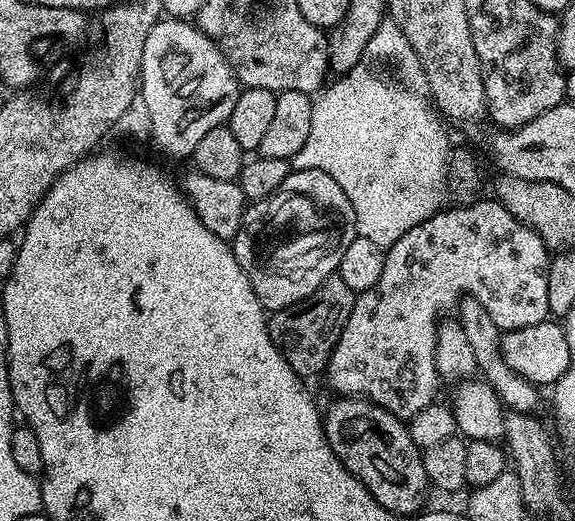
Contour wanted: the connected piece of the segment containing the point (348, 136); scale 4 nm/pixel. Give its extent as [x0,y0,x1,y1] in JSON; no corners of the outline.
[291,24,451,250]

